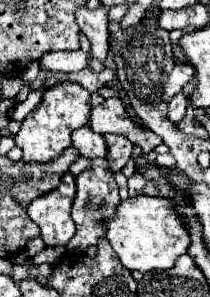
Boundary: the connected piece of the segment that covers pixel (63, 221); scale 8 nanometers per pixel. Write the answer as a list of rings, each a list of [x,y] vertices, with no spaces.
[[[67,172],[61,184],[35,198],[29,204],[29,218],[41,228],[41,238],[45,246],[67,244],[75,234],[75,224],[71,218],[71,206],[75,198],[75,176]]]

